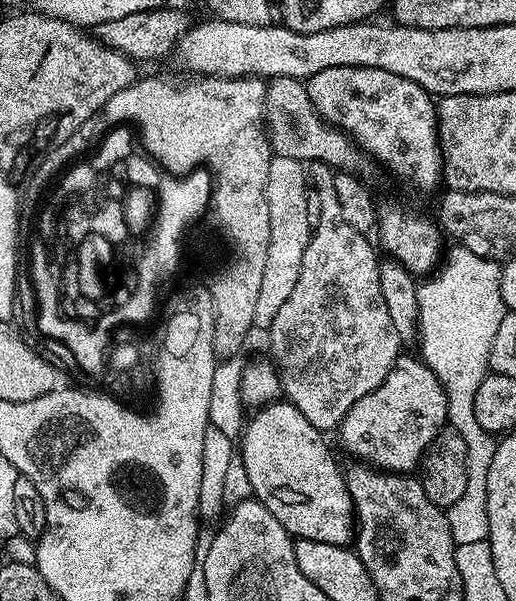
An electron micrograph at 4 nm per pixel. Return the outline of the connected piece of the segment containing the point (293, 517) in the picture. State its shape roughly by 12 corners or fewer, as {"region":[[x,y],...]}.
{"region":[[287,400],[245,419],[253,497],[295,539],[350,546],[327,435]]}

